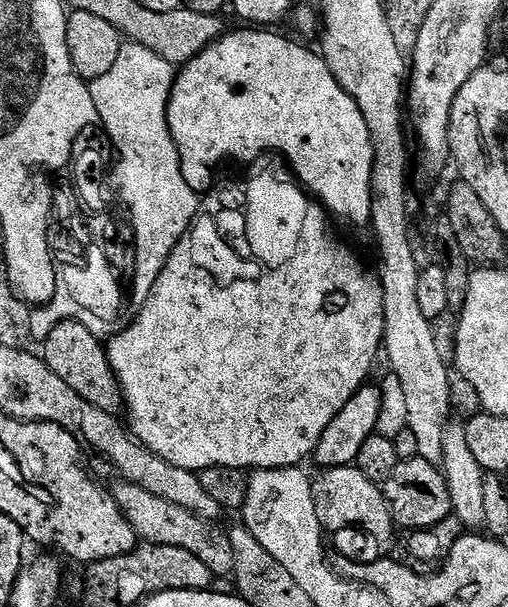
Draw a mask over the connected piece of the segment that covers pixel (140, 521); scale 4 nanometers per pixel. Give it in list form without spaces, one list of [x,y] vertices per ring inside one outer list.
[[[119,482],[113,489],[117,506],[125,514],[129,526],[133,526],[136,537],[140,541],[161,546],[181,546],[181,550],[189,550],[196,558],[201,558],[205,566],[209,566],[212,577],[230,577],[234,573],[233,546],[229,542],[227,532],[219,529],[218,523],[202,520],[189,510],[181,510],[181,506],[173,506],[173,502],[165,502],[147,490],[141,490],[136,484]]]

